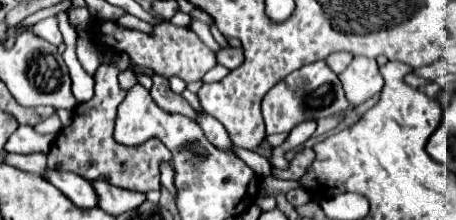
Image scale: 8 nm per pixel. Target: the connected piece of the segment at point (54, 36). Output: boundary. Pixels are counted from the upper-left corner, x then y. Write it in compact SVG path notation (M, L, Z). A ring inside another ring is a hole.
M47 17L47 19L39 21L39 23L33 27L33 33L39 35L39 37L43 37L43 39L47 39L47 41L51 41L51 43L55 43L55 45L61 43L61 33L59 33L59 29L57 29L55 17Z

